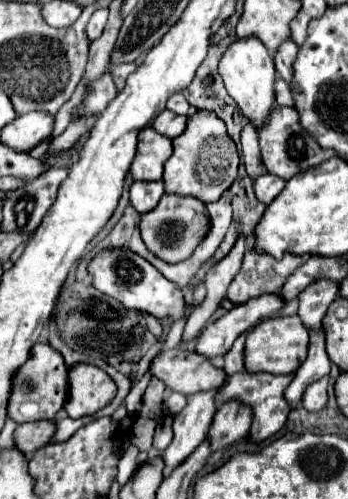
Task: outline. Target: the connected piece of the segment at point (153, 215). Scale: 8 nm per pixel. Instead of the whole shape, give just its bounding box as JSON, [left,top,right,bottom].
[140,195,210,263]

